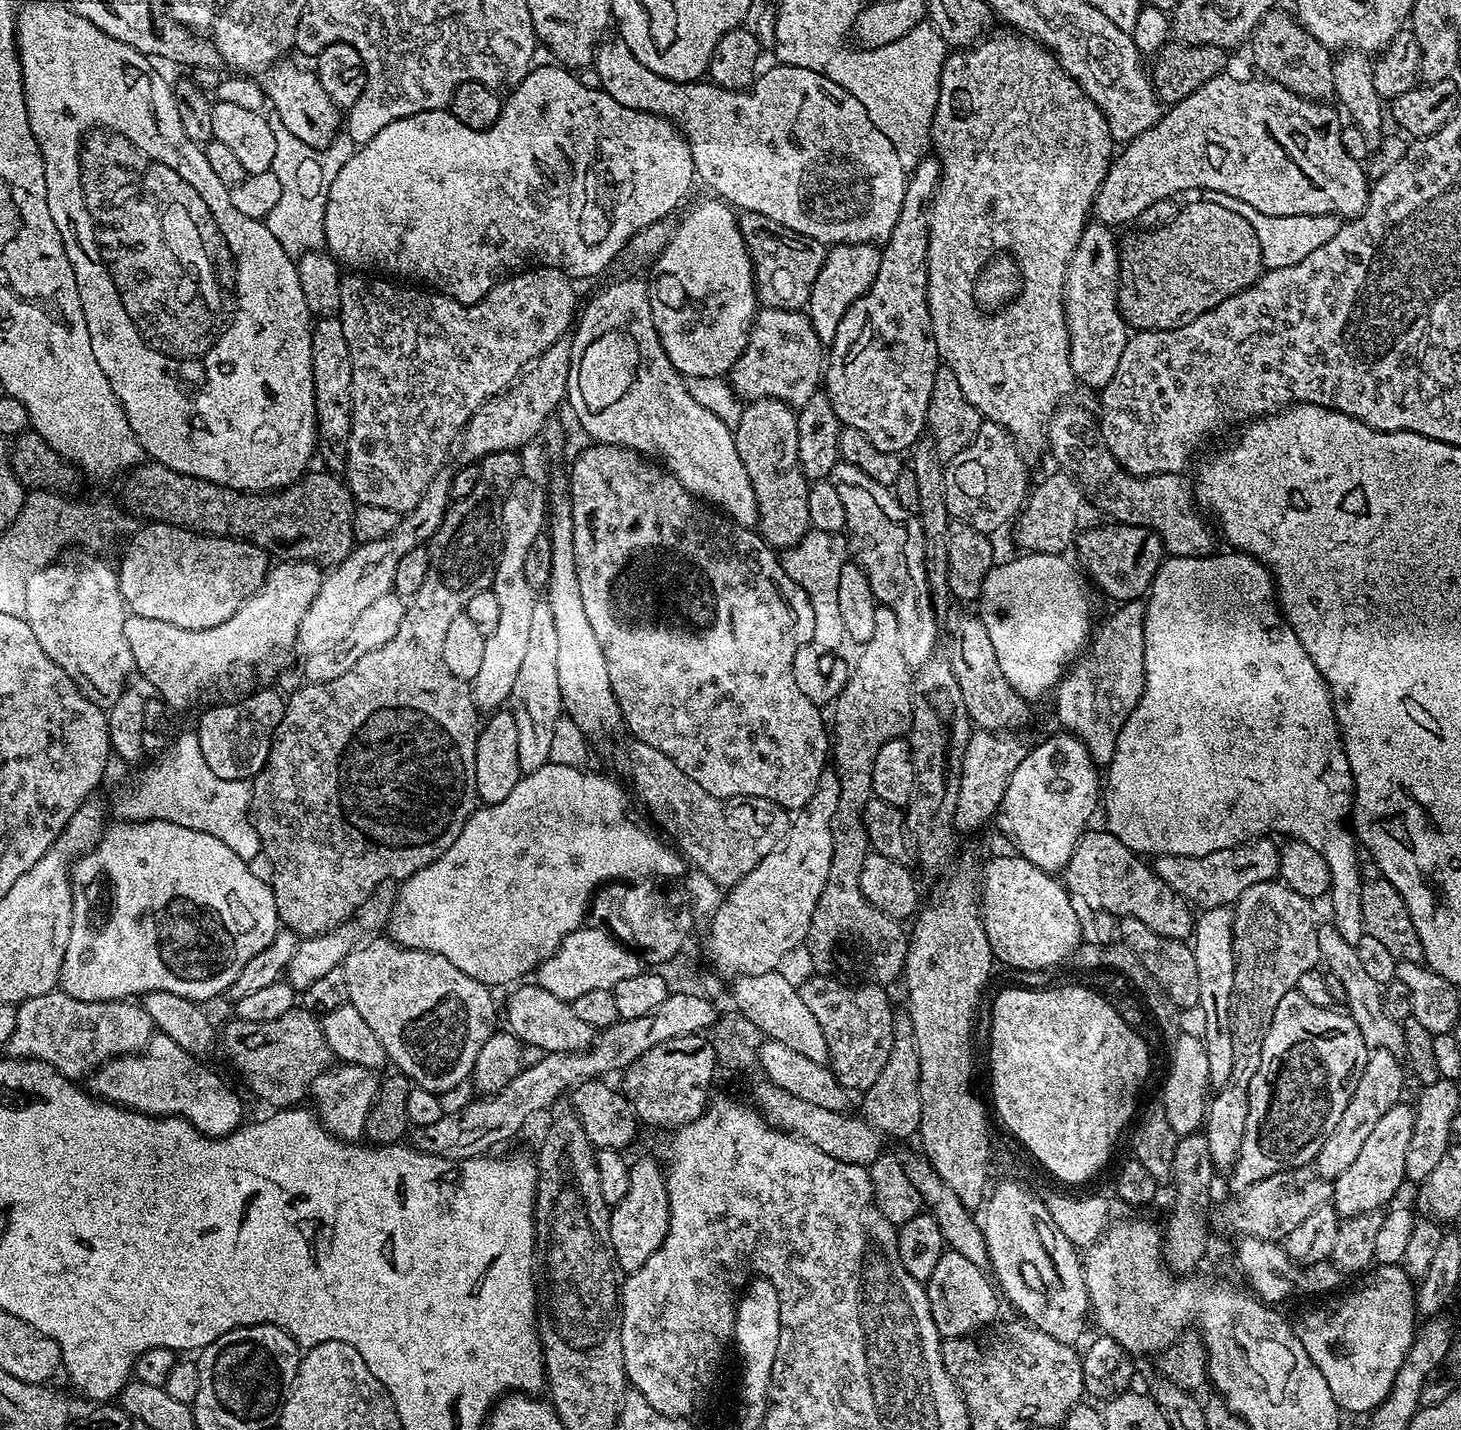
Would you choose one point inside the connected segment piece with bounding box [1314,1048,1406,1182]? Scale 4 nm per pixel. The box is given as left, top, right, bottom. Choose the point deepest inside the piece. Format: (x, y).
(1382, 1079)

